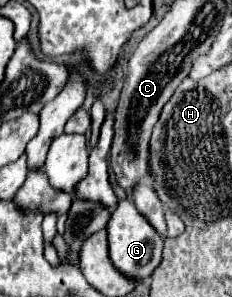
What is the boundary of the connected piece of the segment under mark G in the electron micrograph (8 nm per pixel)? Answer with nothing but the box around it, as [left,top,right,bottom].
[106,199,164,281]

